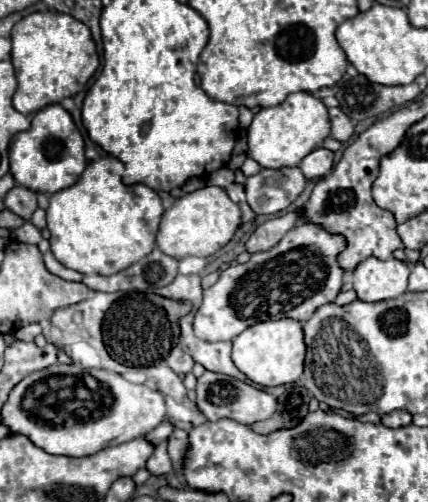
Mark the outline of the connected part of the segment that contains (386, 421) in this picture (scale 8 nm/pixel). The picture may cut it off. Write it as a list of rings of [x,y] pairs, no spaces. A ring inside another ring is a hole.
[[[392,411],[392,413],[382,415],[380,421],[382,421],[384,427],[392,427],[392,429],[396,429],[396,427],[410,425],[410,423],[412,423],[412,415],[406,413],[406,411]]]

